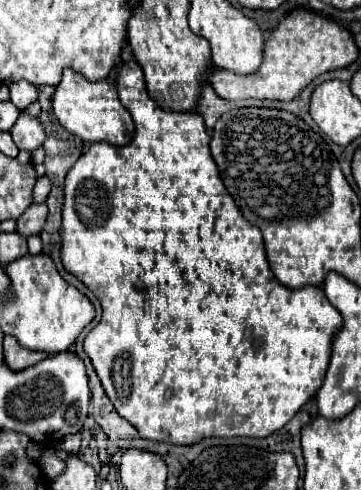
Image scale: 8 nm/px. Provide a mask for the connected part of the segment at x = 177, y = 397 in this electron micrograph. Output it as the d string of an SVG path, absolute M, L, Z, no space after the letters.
M135 60L125 62L117 72L117 92L119 100L129 110L135 122L133 140L127 146L114 151L114 146L106 142L92 143L87 152L79 156L69 174L65 176L65 194L61 210L61 258L67 272L75 274L93 294L101 300L103 316L99 324L85 338L85 352L91 358L91 364L117 412L129 420L143 438L163 440L171 444L195 444L207 436L255 436L265 438L275 430L283 428L299 408L319 390L325 378L325 370L331 356L331 338L343 326L339 310L325 298L325 292L319 286L305 288L285 288L273 272L269 270L265 258L265 246L261 230L247 222L237 210L233 198L225 190L217 166L209 152L209 132L197 110L191 112L171 112L157 106L145 90L143 70Z

